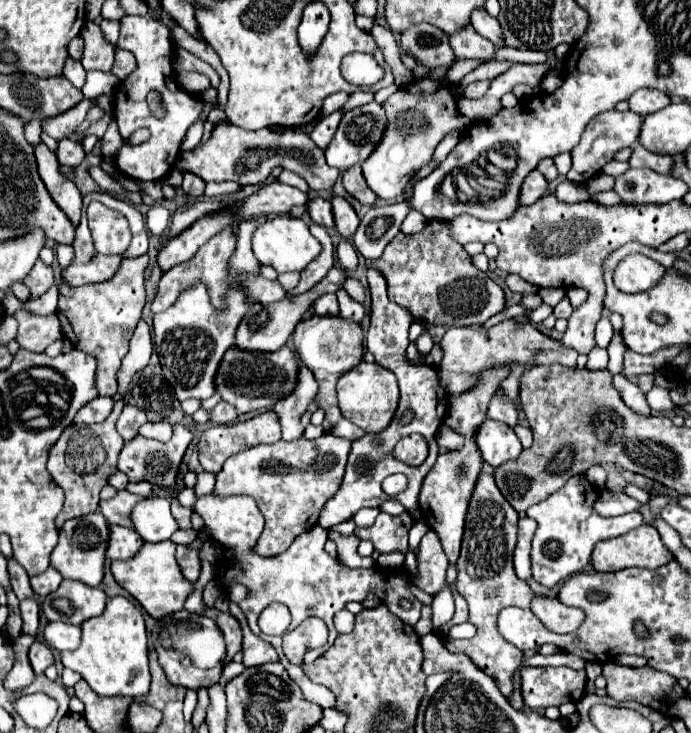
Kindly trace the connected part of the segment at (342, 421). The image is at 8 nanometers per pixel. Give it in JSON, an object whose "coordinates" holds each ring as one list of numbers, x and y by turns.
{"coordinates":[[310,316,306,320,302,320,294,334,294,346,296,346,296,354,298,358,302,358,302,362,312,368,312,374,318,380,318,394,316,394,316,402,318,408,322,408,326,412,324,416,324,430,332,432,336,436,348,438,348,440,356,440,360,436,364,436,364,430,360,430,356,424,352,424,350,420,346,420,338,408,336,402,336,382,340,380,340,376,344,376,348,370,352,370,350,366,358,366,362,362,362,354,364,354,364,334,358,322,346,320,342,316]]}

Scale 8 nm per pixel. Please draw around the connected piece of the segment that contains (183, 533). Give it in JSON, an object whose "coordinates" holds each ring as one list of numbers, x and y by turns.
{"coordinates":[[176,530,174,534,172,534,172,542,174,544,190,544,190,542,194,542,196,540,196,536,198,536,198,532,196,530]]}

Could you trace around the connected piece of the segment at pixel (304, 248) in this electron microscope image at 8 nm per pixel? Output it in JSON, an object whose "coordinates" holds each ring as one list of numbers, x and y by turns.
{"coordinates":[[276,216,260,224,252,234,252,250,254,256,262,266,272,266,278,274,280,272,300,272,304,266,308,266,316,254,320,252,320,242,308,232,308,226,292,216]]}

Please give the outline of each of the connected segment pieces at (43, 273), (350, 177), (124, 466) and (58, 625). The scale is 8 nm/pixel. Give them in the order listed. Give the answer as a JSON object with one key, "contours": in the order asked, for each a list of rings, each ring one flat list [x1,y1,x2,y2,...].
{"contours":[[[38,258,36,264,34,264,34,268,30,270,28,278,24,280,24,284,32,290,32,296,36,298,36,296,44,294,44,292,54,284,54,272,52,272,50,266,46,266,46,264]],[[358,164,358,166,352,166,352,168,348,168,348,170,344,170,342,182,344,182,346,192,348,192,350,196,354,196,360,204,372,206,372,204,378,200,378,196,376,196,376,194,370,190,370,186,366,184,366,180,364,180,364,176,362,176,362,170,360,170,360,164]],[[182,424,174,426,174,434,172,434,172,438,168,442,136,436,134,440,124,444,124,448,120,452,120,458,118,458,118,470,128,476,128,482,146,480,146,482,150,482,156,488,162,488,164,492,170,492,176,486,180,464,182,464,184,452,186,452,190,442,192,442,192,432,186,426,182,426]],[[48,622,44,628,44,640,50,648,56,650,76,650,80,646,80,626,66,622]]]}

